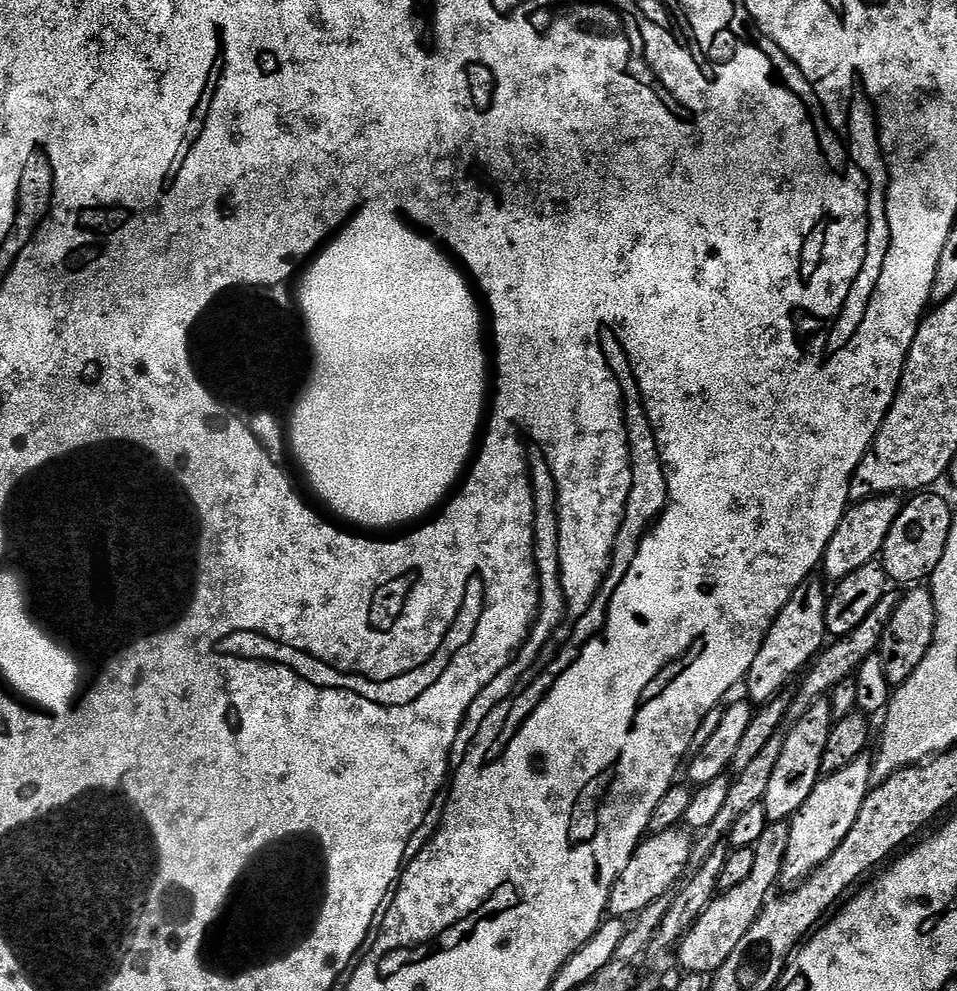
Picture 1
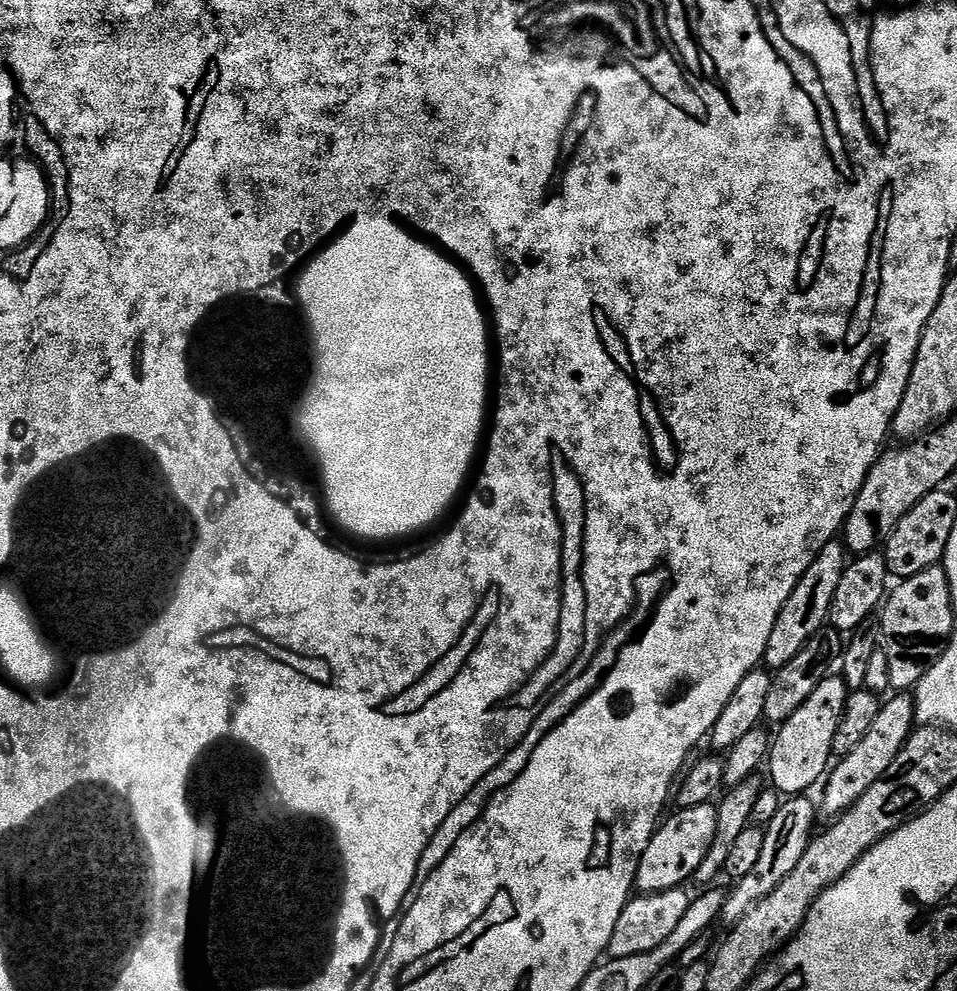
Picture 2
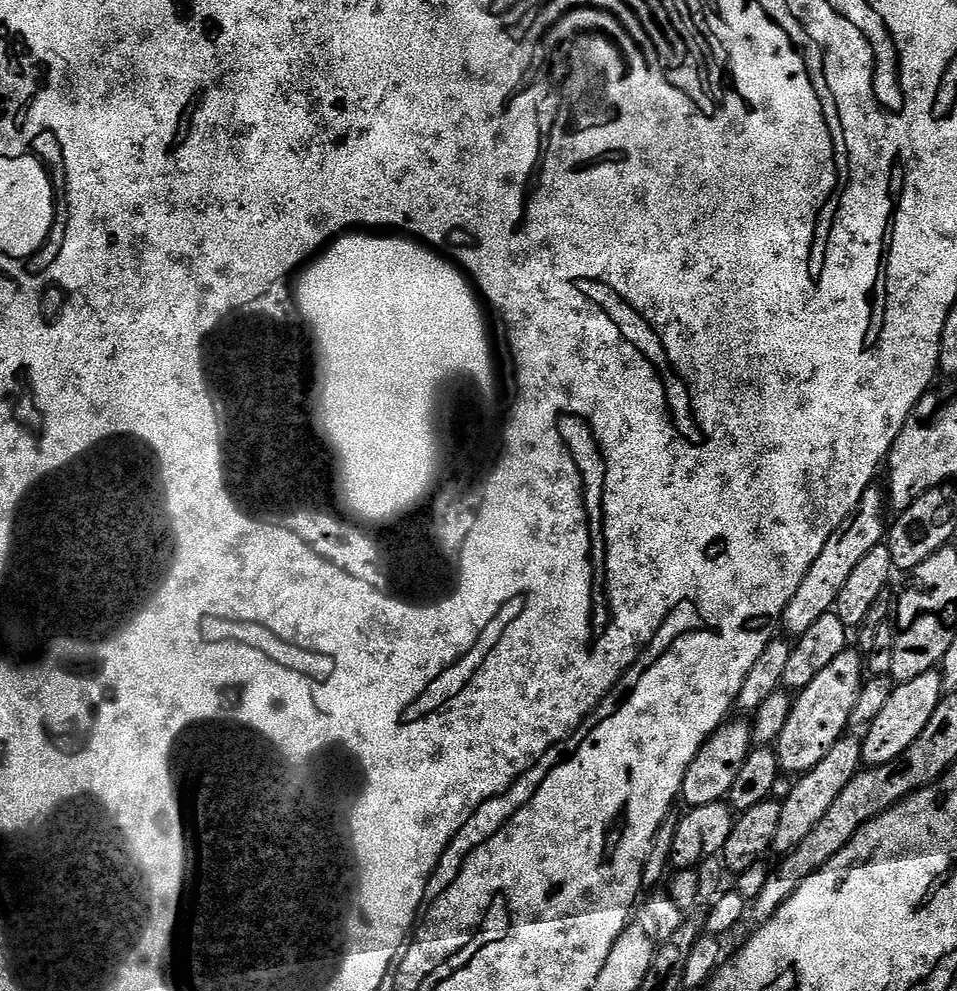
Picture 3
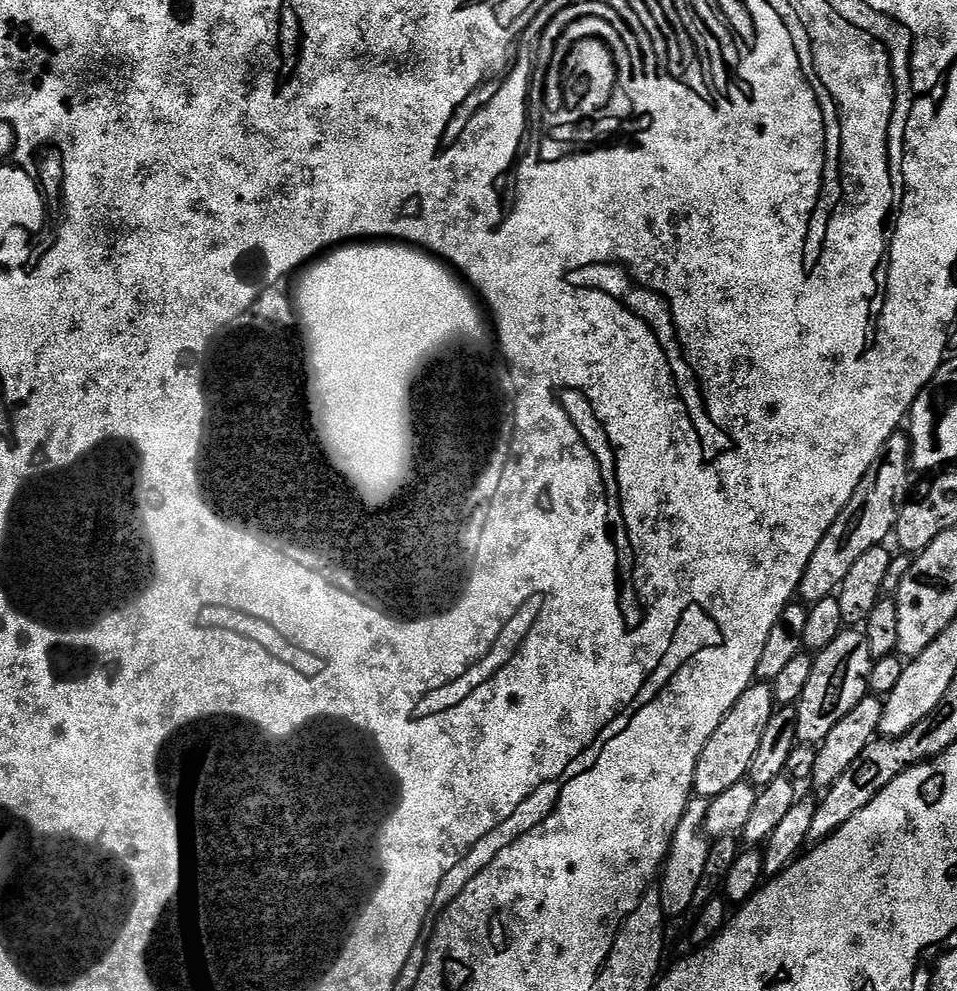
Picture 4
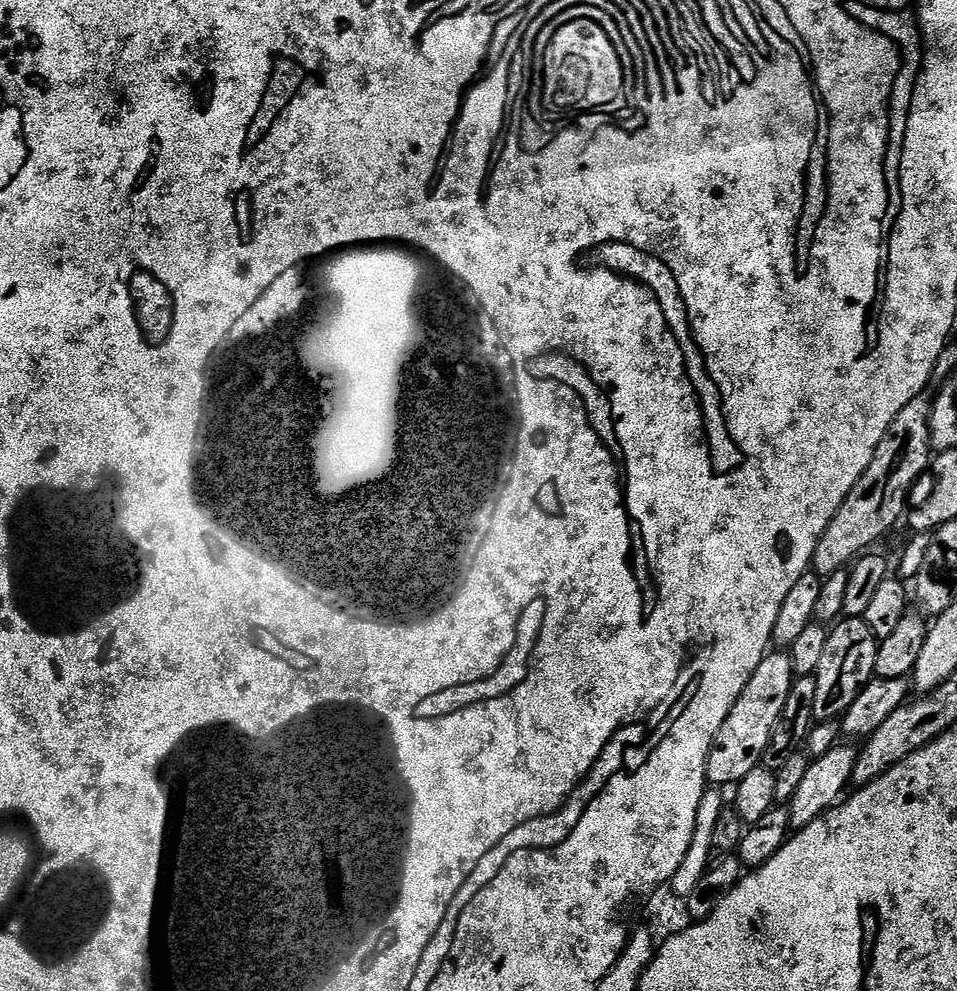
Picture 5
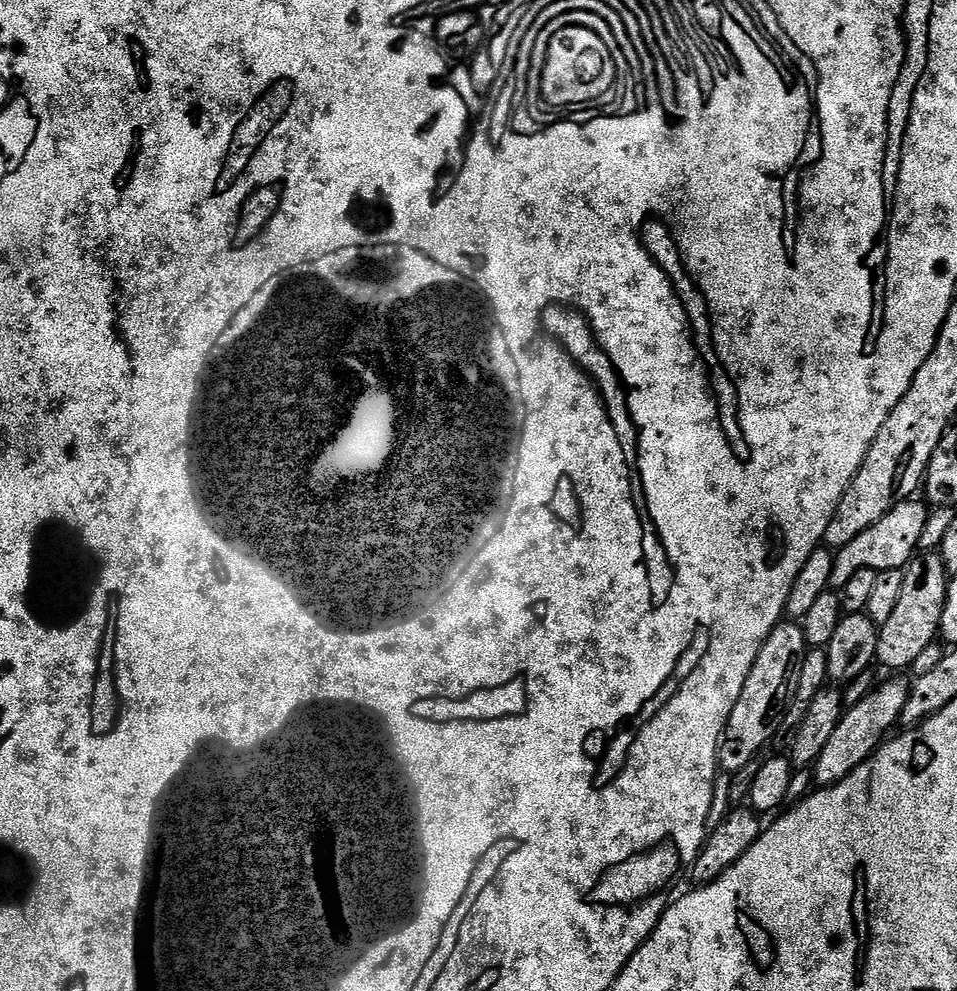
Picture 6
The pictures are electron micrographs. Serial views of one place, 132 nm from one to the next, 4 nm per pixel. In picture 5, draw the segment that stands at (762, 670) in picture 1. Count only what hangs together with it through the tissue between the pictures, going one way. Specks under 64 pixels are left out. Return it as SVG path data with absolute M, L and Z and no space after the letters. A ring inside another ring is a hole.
M927 395L911 400L902 414L890 422L890 430L886 430L870 466L866 466L866 474L858 478L854 490L850 490L838 514L834 514L830 526L826 526L814 550L811 567L817 576L827 578L847 569L857 557L871 549L868 547L875 540L882 539L899 520L901 523L906 512L904 503L908 500L908 491L930 468L930 457L934 452L931 422L932 400Z

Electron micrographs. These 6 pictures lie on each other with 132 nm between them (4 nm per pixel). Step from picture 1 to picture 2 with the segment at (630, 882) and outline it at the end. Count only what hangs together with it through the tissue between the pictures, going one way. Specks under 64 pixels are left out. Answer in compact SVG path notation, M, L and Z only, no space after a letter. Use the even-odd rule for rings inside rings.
M709 802L702 806L681 808L673 813L669 820L667 817L657 827L642 854L634 885L637 893L656 893L687 885L687 880L691 881L695 877L698 866L702 866L702 858L710 854L710 846L718 830L716 804Z

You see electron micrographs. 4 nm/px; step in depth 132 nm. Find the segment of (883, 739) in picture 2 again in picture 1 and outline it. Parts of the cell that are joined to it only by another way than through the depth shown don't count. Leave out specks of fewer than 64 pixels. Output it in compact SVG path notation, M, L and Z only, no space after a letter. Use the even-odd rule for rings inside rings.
M865 754L854 758L850 766L842 766L842 770L821 775L820 781L810 790L810 798L802 802L802 806L793 814L788 829L790 842L786 846L786 858L782 862L780 884L795 886L801 884L838 846L842 846L842 838L850 834L850 826L858 819L858 810L862 810L862 802L866 802L868 793L874 787L872 778L873 757Z

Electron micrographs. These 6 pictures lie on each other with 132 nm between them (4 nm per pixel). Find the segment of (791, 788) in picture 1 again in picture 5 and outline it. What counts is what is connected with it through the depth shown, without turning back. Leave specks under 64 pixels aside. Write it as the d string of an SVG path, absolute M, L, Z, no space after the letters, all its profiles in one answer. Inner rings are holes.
M844 618L829 631L826 654L816 671L812 715L817 721L843 717L876 671L878 641L863 618ZM837 627L837 628L836 628ZM836 628L836 629L835 629Z

